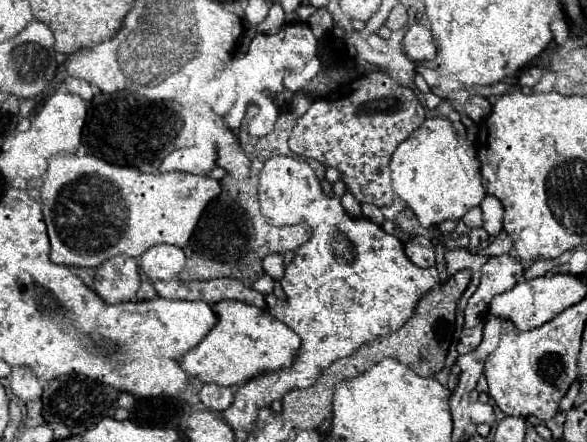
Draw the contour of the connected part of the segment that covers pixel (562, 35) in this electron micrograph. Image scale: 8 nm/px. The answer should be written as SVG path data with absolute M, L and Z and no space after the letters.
M557 18L553 24L551 24L551 32L553 32L553 38L557 42L557 46L563 46L567 36L569 36L569 30L567 30L567 24L563 18Z

